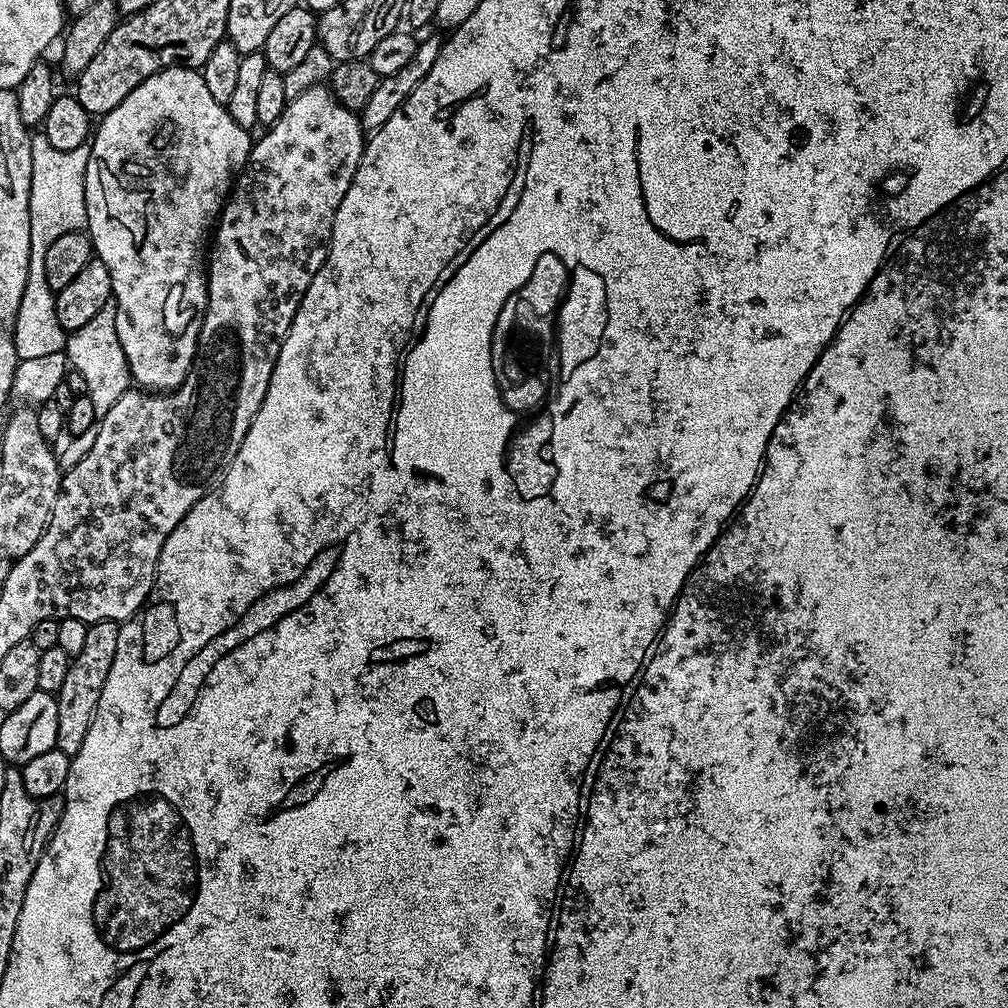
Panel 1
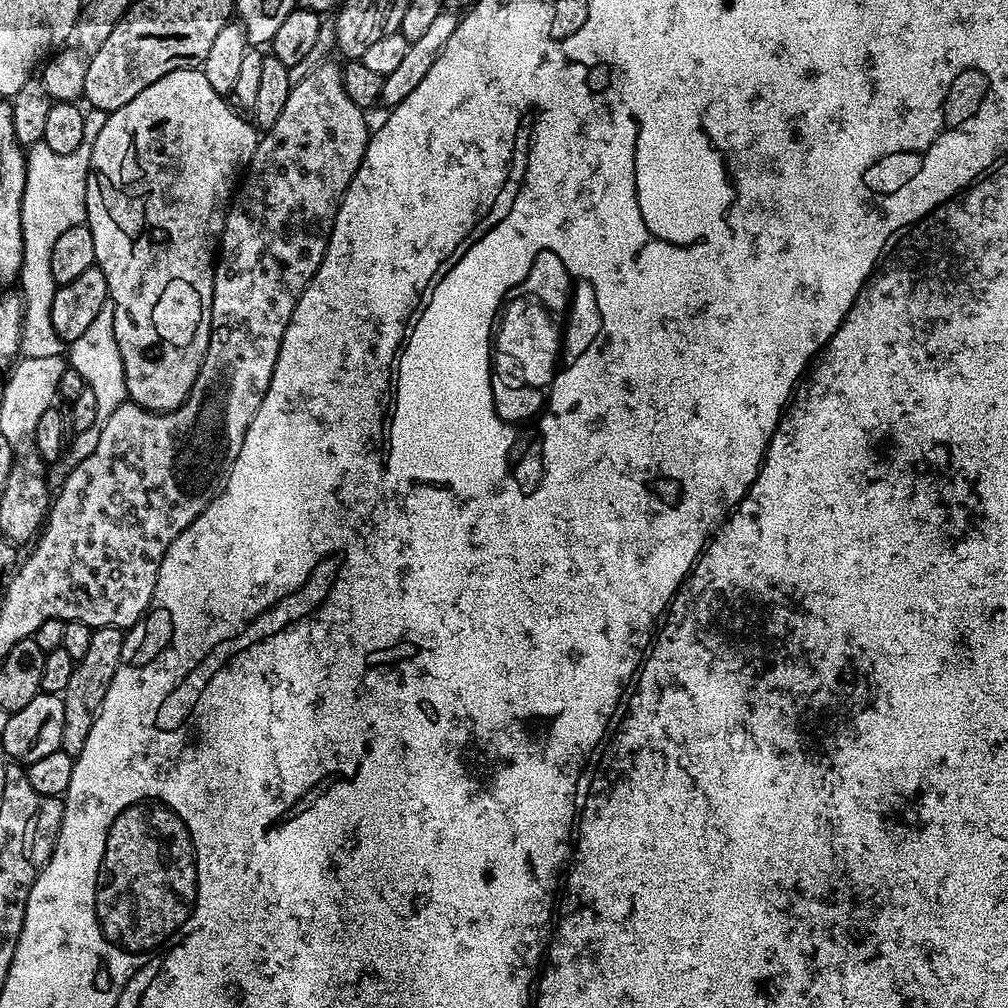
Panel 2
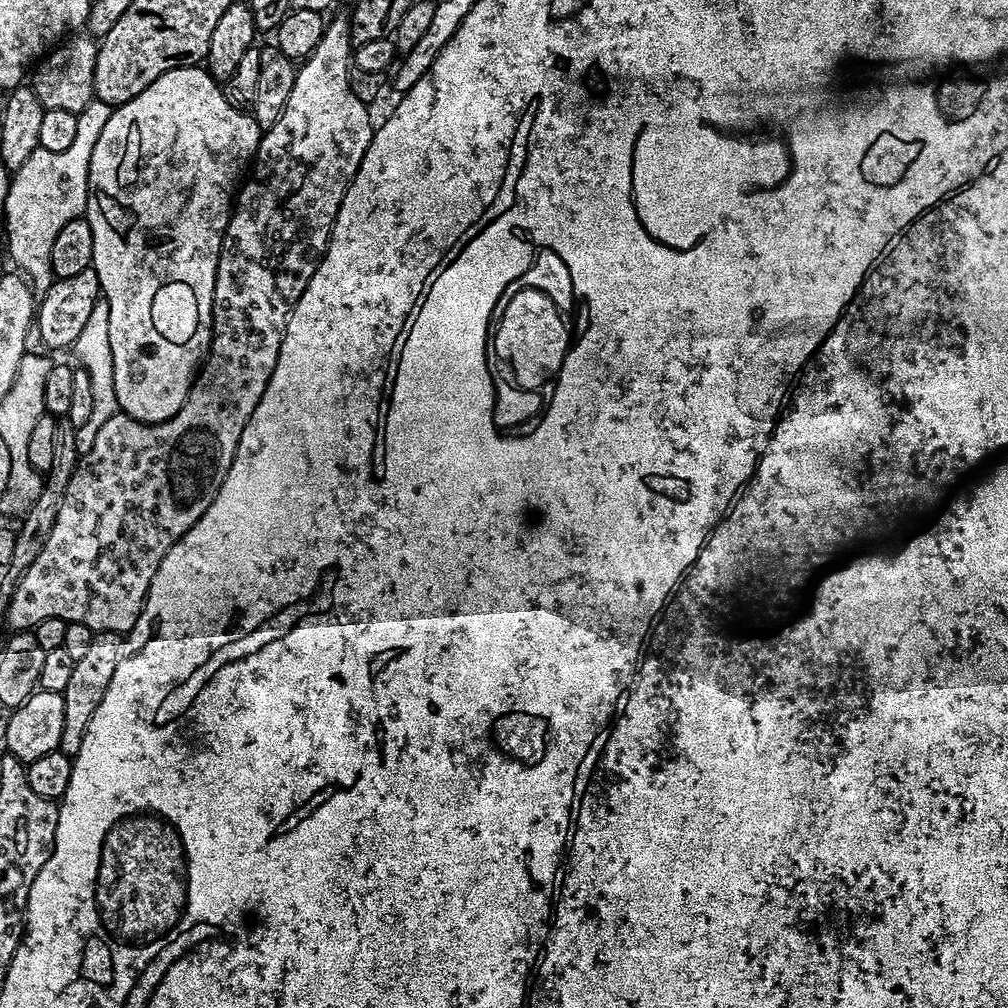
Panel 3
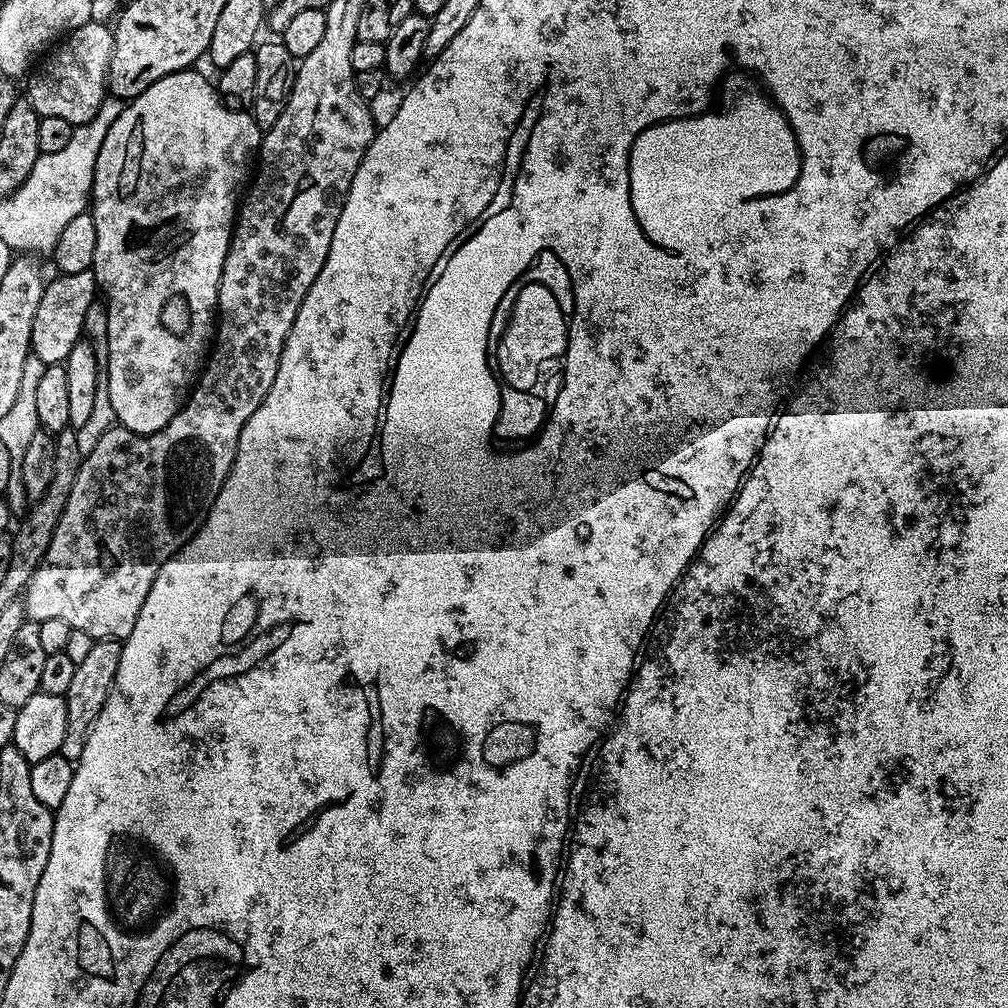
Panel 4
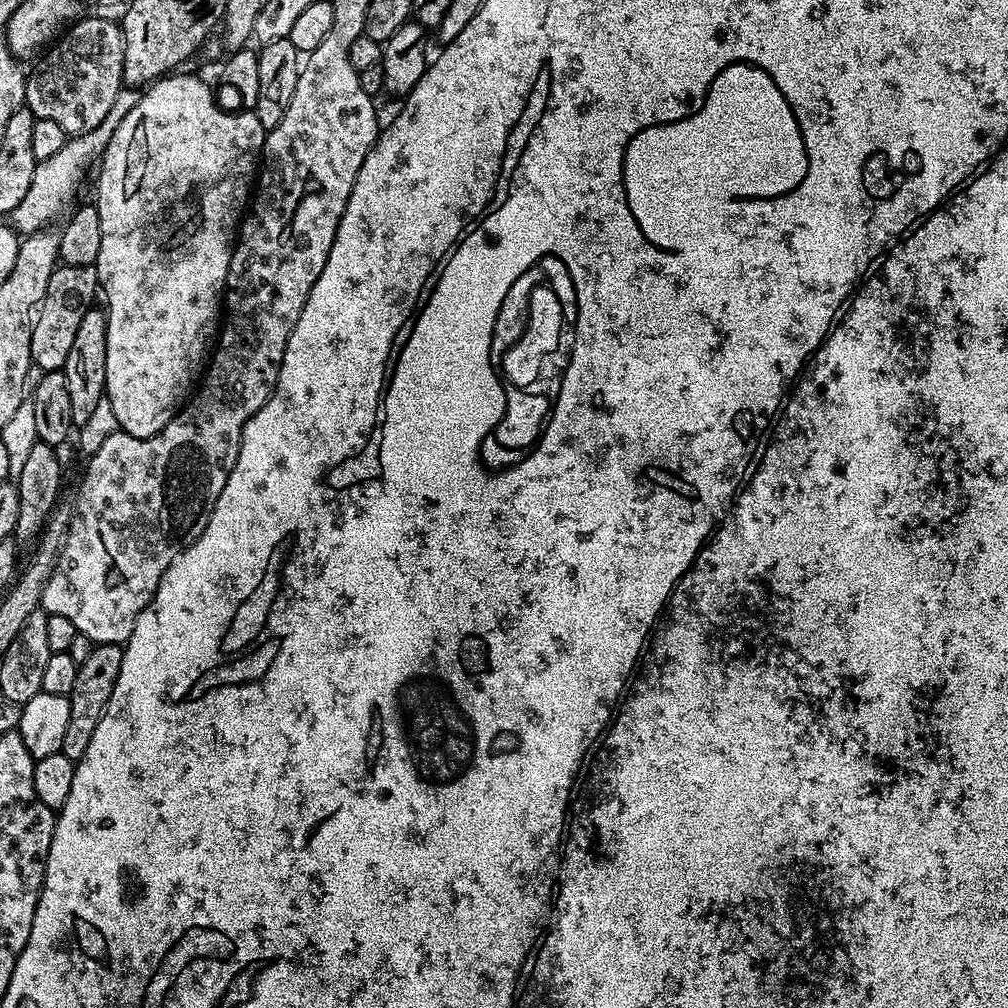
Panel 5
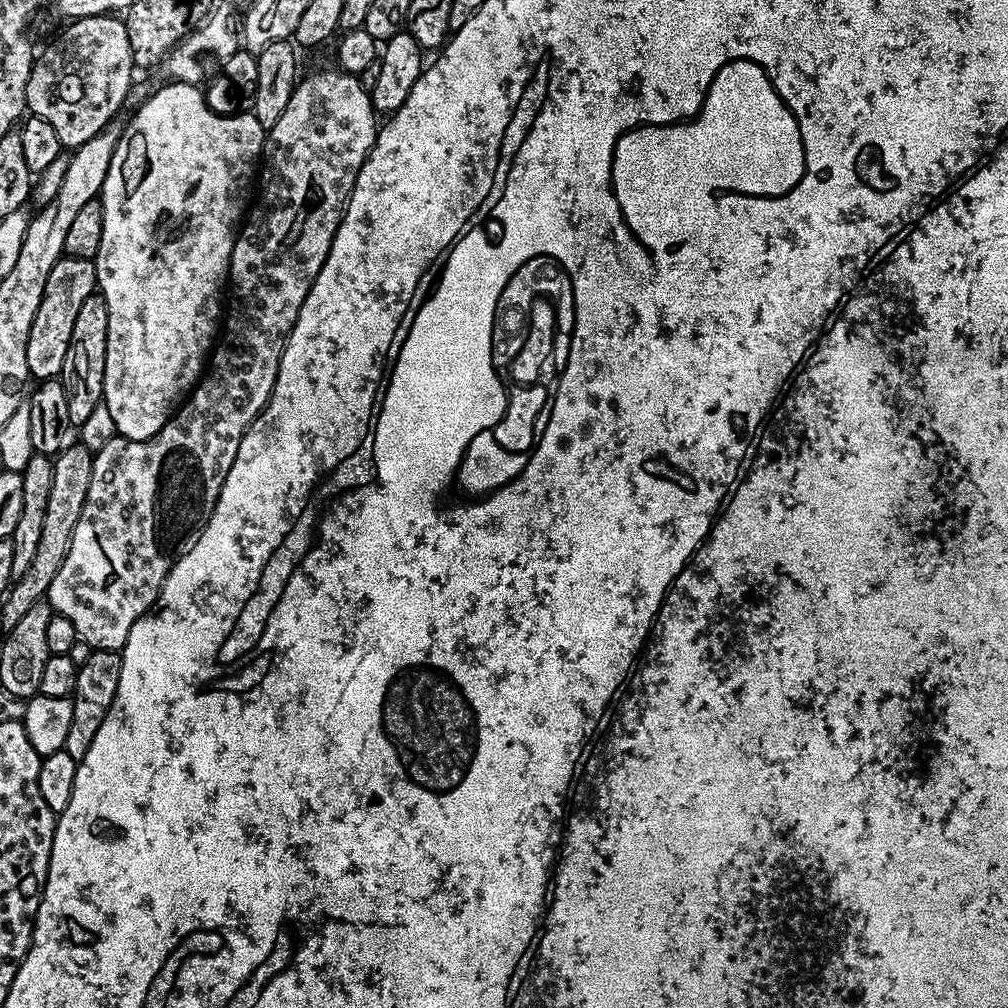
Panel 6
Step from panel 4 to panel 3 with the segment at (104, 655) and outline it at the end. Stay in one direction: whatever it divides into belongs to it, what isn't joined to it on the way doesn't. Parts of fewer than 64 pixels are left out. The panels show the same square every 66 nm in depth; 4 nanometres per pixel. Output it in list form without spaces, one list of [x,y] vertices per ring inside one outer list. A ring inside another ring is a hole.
[[[98,632],[93,635],[86,655],[76,660],[74,675],[70,677],[70,682],[62,694],[64,725],[58,749],[62,754],[75,758],[78,750],[82,750],[82,738],[86,734],[86,726],[90,726],[90,718],[94,718],[94,710],[98,710],[98,702],[102,702],[102,694],[106,694],[106,690],[110,686],[110,678],[114,678],[114,670],[118,670],[118,662],[121,659],[121,633]]]

